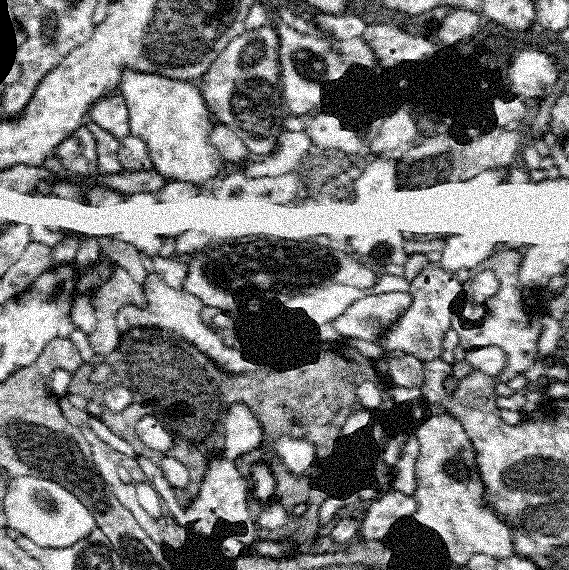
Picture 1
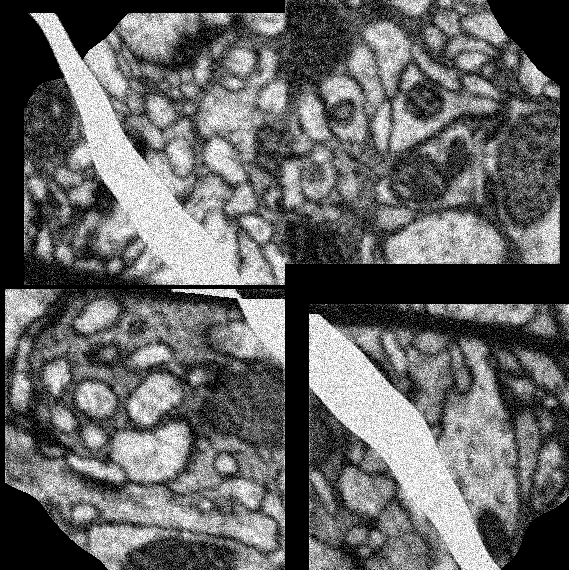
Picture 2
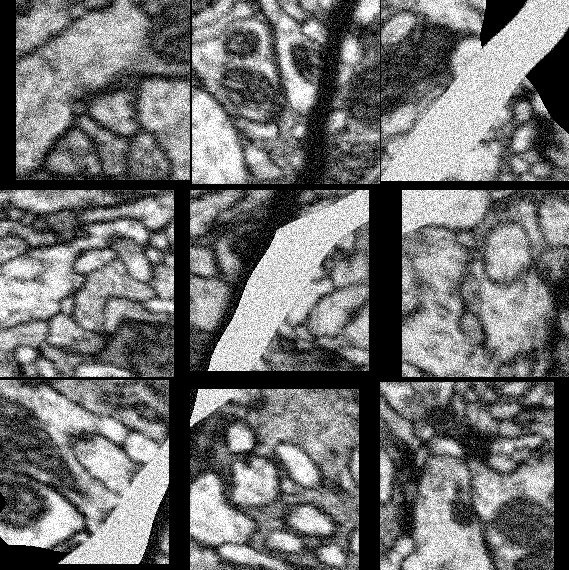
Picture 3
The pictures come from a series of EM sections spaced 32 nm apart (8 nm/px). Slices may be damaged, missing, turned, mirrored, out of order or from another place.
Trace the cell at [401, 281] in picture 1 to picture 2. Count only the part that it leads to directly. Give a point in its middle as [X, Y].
[259, 230]

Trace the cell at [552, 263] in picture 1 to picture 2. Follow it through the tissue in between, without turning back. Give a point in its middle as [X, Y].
[159, 110]

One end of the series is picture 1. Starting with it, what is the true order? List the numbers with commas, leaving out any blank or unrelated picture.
1, 3, 2

